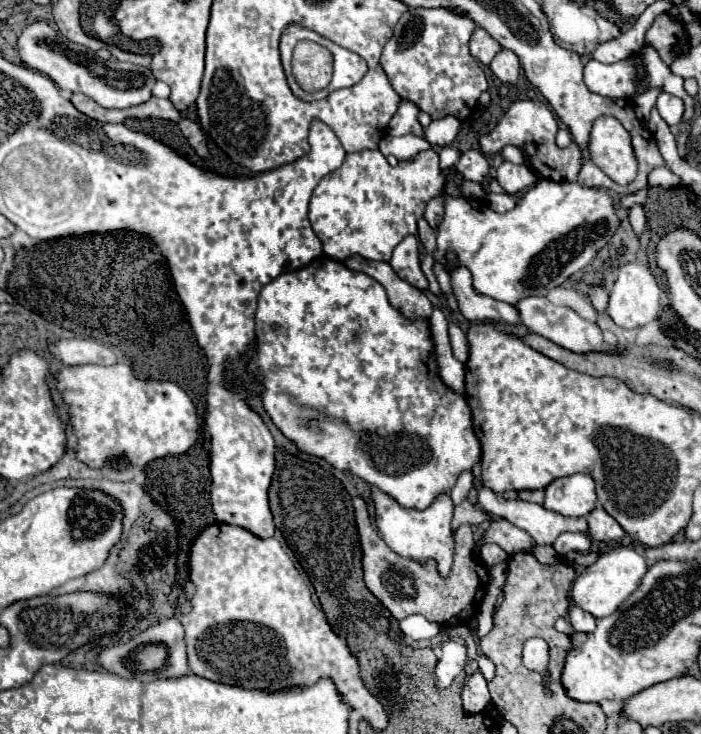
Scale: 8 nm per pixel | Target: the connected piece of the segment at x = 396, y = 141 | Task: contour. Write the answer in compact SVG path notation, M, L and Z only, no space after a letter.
M385 135L379 143L379 151L383 155L395 155L397 159L411 159L423 149L429 149L429 143L417 135L403 135L403 137Z

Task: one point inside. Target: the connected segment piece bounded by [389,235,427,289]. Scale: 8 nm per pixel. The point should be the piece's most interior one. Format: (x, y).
(406, 262)

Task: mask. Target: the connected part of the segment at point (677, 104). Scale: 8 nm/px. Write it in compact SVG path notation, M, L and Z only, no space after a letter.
M669 93L659 95L657 109L659 109L661 117L665 119L665 123L669 123L669 125L681 123L681 117L685 113L685 105L681 103L681 99L677 99L675 95L669 95Z

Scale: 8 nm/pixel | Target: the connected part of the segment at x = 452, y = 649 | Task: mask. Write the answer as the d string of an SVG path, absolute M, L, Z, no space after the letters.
M449 639L445 641L439 651L437 651L437 665L435 665L435 683L437 683L437 689L443 691L447 689L455 675L459 675L467 663L467 647Z

